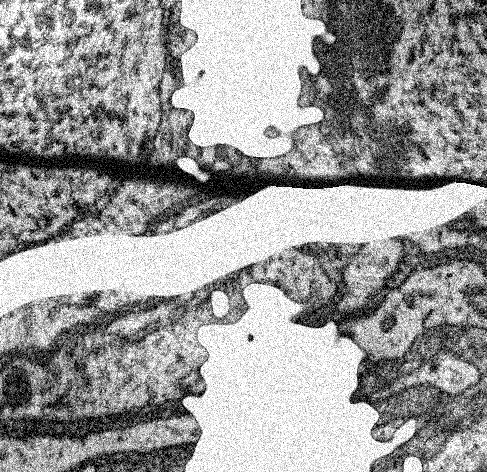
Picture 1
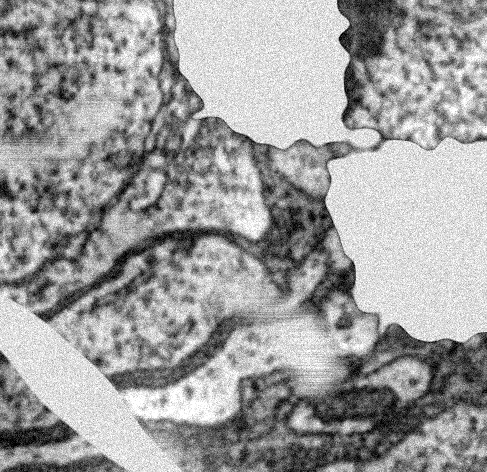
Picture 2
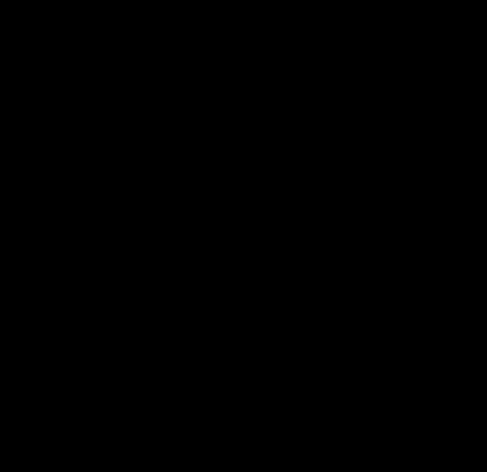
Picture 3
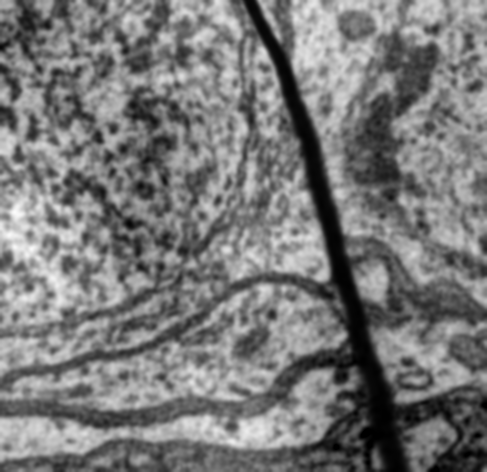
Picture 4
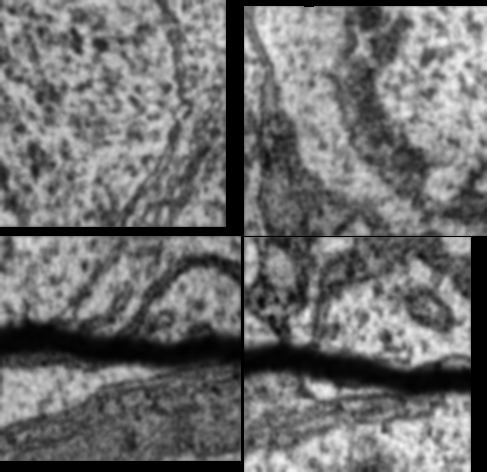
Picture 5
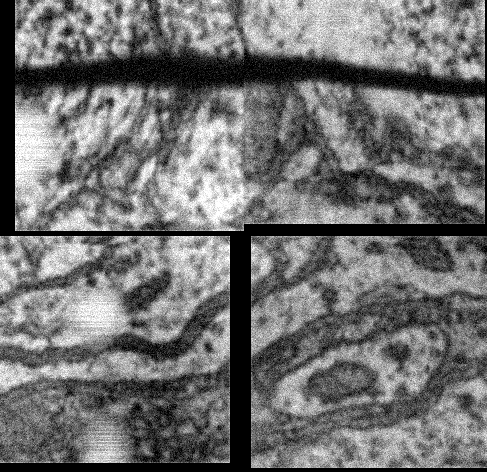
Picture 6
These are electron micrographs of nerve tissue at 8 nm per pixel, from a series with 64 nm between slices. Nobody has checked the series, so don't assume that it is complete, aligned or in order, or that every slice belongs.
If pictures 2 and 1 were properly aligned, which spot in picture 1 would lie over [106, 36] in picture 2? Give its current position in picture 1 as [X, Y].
[113, 43]

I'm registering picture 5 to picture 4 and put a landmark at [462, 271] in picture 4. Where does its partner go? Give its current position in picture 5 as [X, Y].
[446, 231]

